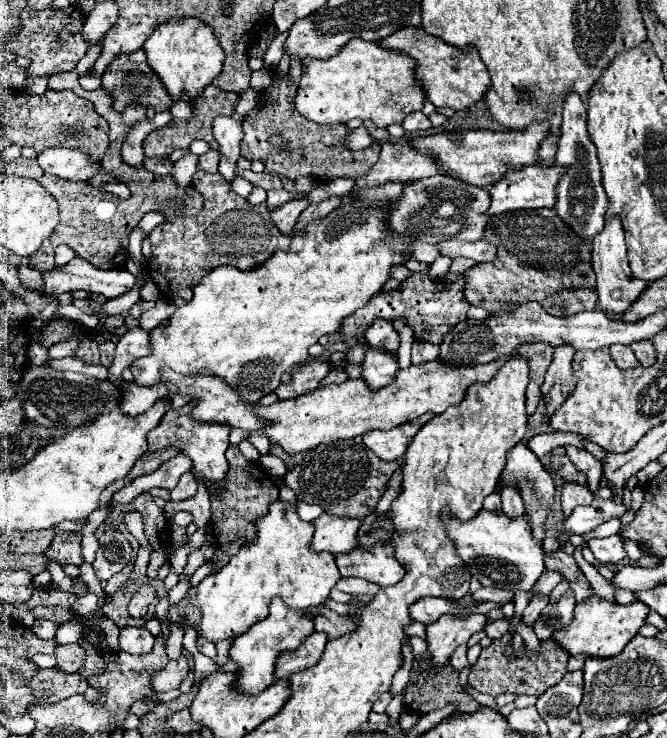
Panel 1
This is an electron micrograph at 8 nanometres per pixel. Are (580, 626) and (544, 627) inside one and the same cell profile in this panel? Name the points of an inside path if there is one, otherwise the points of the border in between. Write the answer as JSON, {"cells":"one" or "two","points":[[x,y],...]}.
{"cells":"two","points":[[551,639],[552,634],[554,632],[560,631],[562,628],[565,628],[572,621],[572,618],[575,616],[575,607],[577,602]]}

